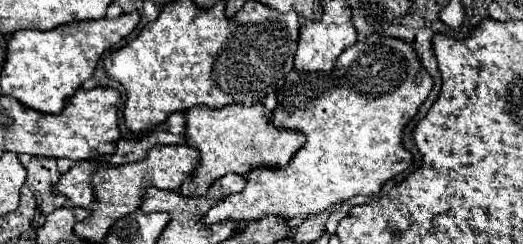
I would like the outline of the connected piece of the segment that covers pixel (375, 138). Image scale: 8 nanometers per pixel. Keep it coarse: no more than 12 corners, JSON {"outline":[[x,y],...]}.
{"outline":[[380,33],[278,93],[306,145],[258,167],[204,225],[300,221],[408,169],[432,91]]}

